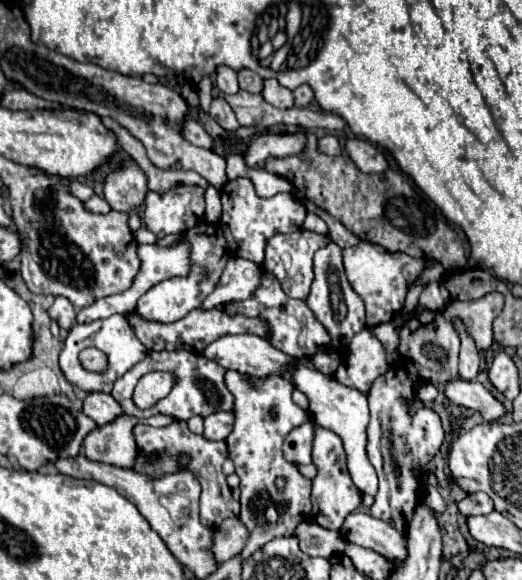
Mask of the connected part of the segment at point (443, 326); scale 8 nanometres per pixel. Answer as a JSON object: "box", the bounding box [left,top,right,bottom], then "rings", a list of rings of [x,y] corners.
{"box":[398,307,460,383],"rings":[[[416,307],[414,315],[404,323],[400,331],[400,345],[398,353],[402,363],[408,371],[416,373],[418,377],[432,381],[432,383],[448,383],[458,377],[458,351],[460,339],[450,321],[444,319],[438,311],[428,311],[424,307]]]}

